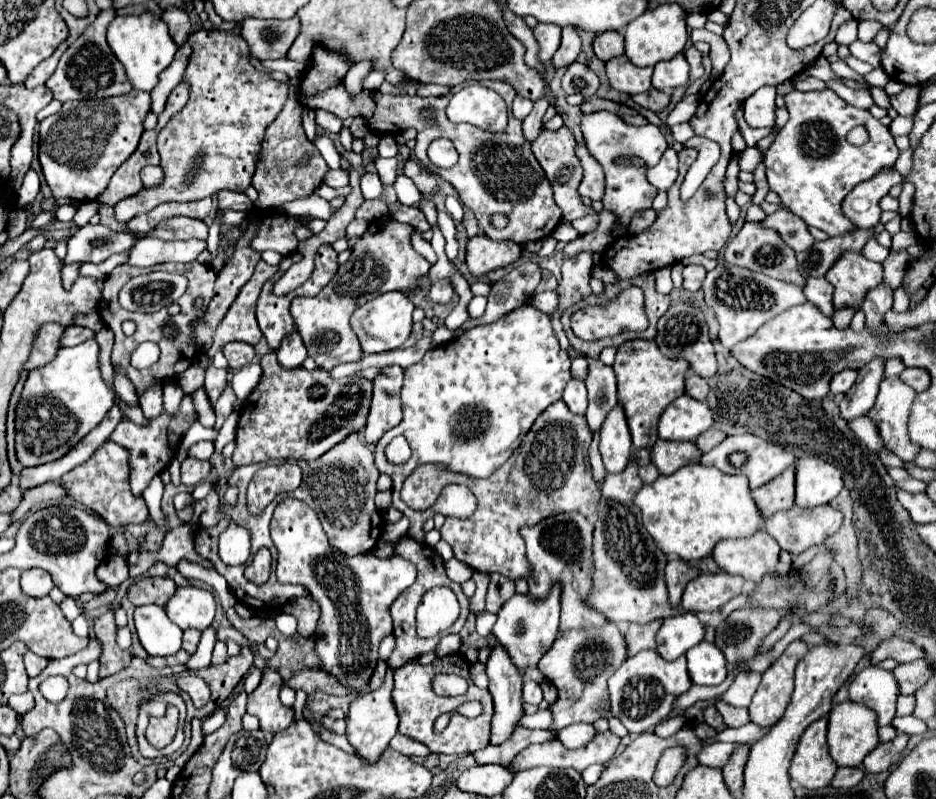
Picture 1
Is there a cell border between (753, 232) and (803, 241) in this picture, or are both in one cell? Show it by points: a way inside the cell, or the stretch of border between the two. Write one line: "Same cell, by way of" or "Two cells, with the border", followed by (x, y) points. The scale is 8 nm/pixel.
Two cells, with the border (762, 221), (764, 227), (776, 230), (781, 235), (781, 238), (783, 238), (784, 243), (787, 243), (788, 247), (791, 247), (796, 253)

